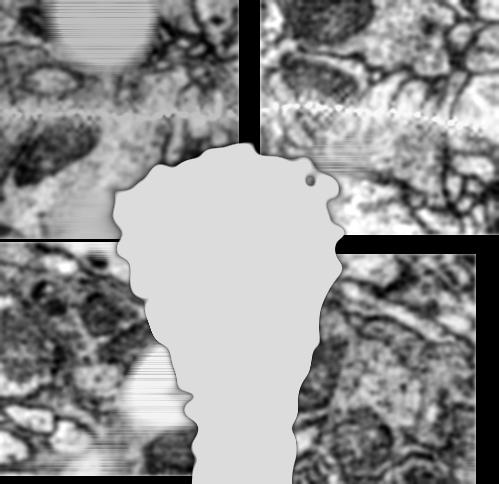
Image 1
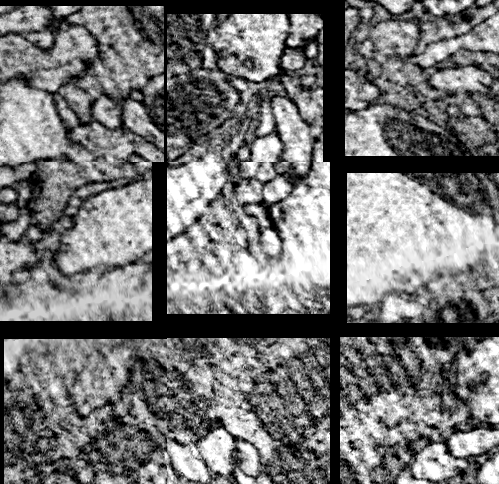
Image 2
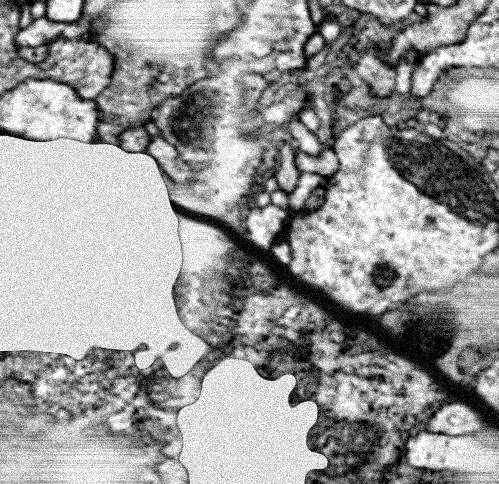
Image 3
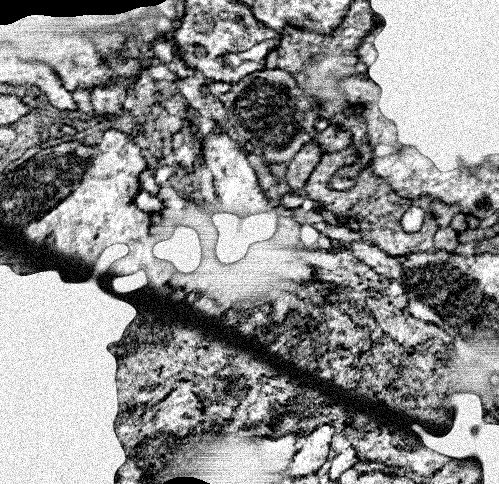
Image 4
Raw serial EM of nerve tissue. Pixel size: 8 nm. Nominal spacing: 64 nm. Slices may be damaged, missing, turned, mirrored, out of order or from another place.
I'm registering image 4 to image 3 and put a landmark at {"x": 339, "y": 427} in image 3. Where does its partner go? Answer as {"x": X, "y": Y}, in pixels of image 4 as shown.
{"x": 186, "y": 434}

